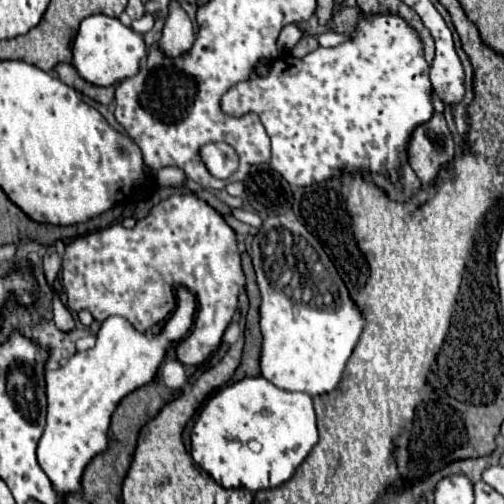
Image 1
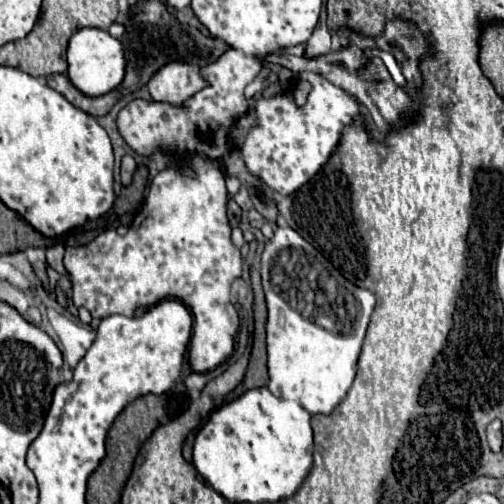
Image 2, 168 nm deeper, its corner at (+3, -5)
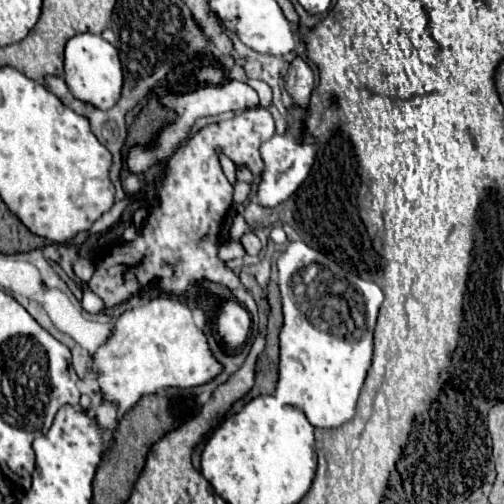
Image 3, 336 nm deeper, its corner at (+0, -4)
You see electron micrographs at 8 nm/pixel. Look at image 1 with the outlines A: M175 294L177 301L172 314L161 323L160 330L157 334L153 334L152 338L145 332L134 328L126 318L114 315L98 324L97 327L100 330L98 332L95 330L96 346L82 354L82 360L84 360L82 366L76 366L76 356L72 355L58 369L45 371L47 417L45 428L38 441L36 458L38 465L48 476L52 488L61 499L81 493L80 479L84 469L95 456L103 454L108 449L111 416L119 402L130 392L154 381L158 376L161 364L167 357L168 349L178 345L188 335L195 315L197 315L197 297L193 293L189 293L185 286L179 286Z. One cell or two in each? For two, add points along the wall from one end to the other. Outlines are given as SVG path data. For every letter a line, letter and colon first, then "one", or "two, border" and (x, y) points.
A: one

